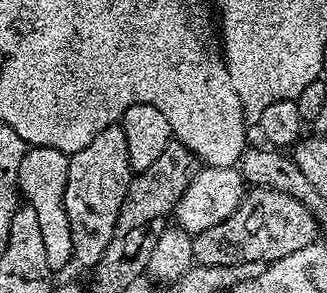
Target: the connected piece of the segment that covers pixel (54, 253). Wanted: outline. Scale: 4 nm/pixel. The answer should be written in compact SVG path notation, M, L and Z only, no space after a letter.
M29 147L19 165L17 186L19 195L30 209L39 217L39 233L43 233L43 246L47 248L47 261L53 265L57 259L72 260L71 231L65 208L65 186L69 156L59 149L50 147Z

